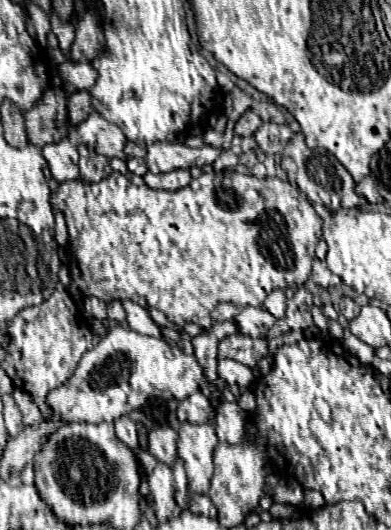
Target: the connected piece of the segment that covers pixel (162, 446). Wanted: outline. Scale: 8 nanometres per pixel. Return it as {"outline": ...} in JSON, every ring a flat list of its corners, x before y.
{"outline":[[170,425,158,427,148,435,148,451,158,461,172,465,176,459,176,441,178,441,178,433]]}

